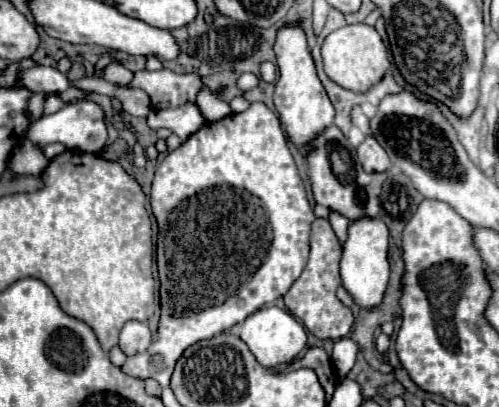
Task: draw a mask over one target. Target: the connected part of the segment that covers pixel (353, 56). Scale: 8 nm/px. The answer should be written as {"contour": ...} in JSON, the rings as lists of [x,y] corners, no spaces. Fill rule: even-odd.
{"contour":[[[365,23],[347,25],[327,35],[321,47],[321,55],[325,63],[325,73],[329,75],[329,79],[333,79],[343,89],[357,91],[357,93],[367,93],[373,85],[377,85],[385,77],[389,69],[387,47],[381,35],[377,33],[375,27],[369,27]]]}

